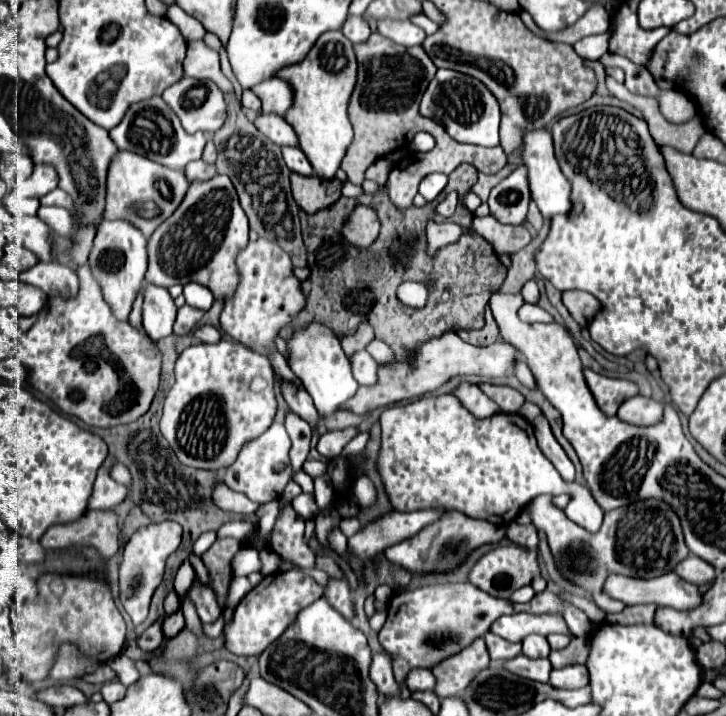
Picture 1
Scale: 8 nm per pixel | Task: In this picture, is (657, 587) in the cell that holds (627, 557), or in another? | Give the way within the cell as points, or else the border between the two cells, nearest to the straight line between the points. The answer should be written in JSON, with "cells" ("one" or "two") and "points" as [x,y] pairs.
{"cells":"two","points":[[625,605],[623,602],[614,600],[603,593],[604,582],[610,574],[616,573],[629,577],[655,578],[666,572],[674,571]]}

